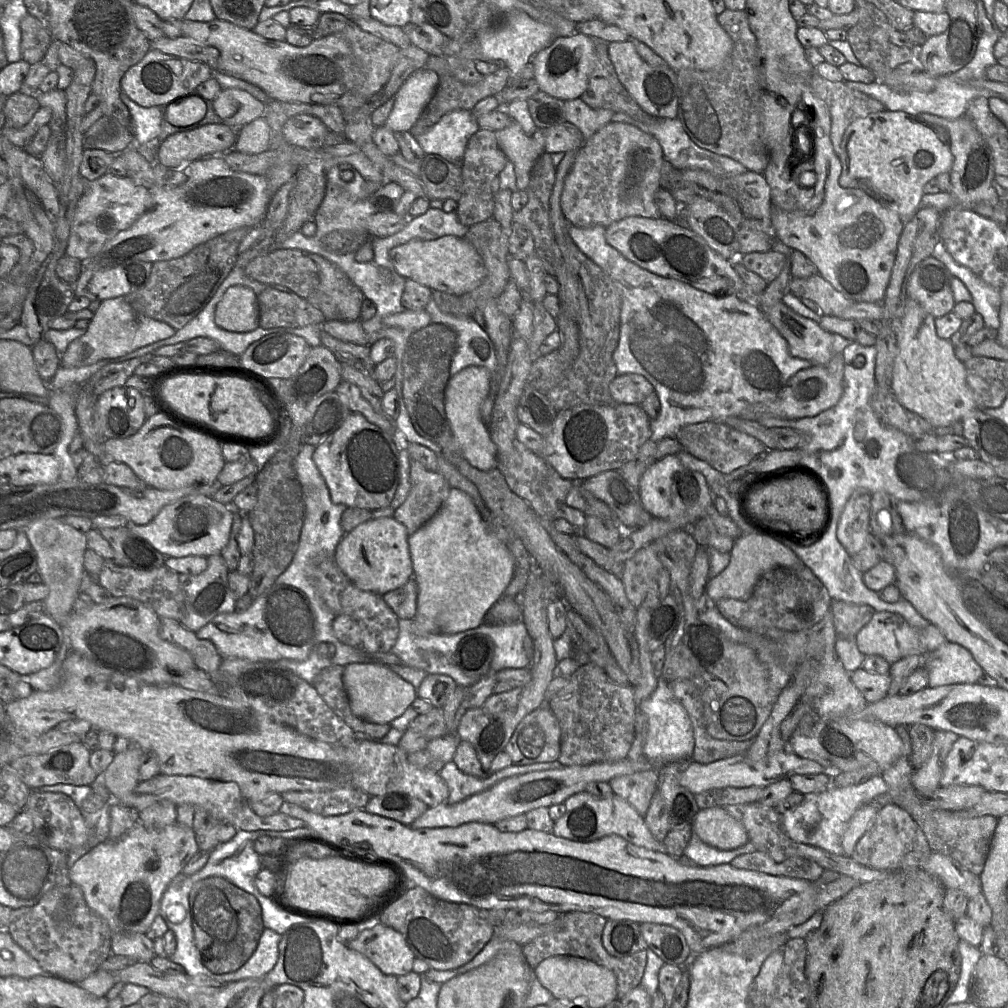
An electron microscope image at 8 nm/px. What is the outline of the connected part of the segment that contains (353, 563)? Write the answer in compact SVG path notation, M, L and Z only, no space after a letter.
M393 517L371 519L342 537L334 560L344 574L360 589L384 595L405 585L413 577L406 527Z

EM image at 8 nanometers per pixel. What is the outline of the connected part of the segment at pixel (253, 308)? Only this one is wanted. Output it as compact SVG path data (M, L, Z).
M246 286L230 287L216 305L215 323L223 330L245 333L259 327L257 295Z

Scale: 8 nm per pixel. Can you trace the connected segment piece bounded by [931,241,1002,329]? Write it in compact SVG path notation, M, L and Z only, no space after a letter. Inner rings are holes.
M940 241L935 244L931 256L941 261L953 276L965 284L971 293L976 312L983 316L985 326L999 329L999 311L1002 303L999 289L983 281L969 268L957 263Z

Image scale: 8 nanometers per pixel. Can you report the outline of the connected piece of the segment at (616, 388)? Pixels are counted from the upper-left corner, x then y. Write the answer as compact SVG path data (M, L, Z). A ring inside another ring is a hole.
M634 373L617 375L609 390L615 402L639 405L648 395L655 393L654 386L644 376Z

